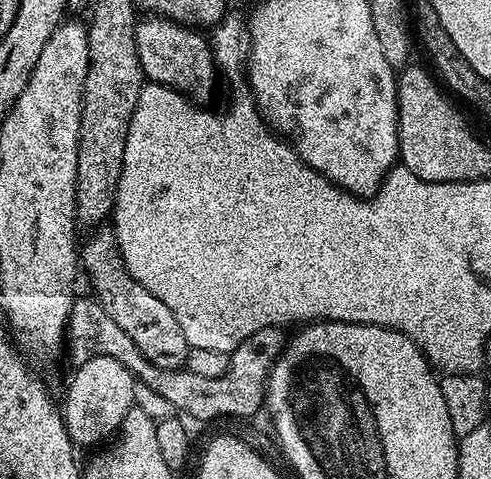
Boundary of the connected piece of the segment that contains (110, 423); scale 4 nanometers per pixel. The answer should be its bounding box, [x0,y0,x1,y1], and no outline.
[64,354,136,448]

